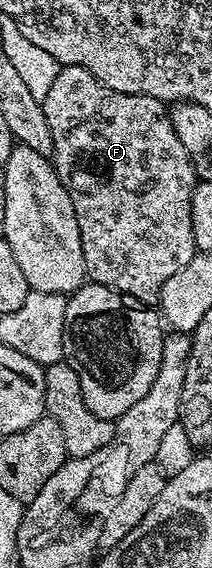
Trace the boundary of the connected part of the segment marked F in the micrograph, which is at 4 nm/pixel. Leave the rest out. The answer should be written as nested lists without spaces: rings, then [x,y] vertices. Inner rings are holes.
[[[62,66],[56,80],[52,80],[52,88],[48,88],[48,96],[41,99],[41,104],[44,117],[48,122],[48,130],[52,134],[54,168],[58,171],[64,188],[70,193],[72,208],[76,212],[76,224],[80,224],[80,244],[84,248],[87,279],[98,282],[101,286],[112,288],[135,303],[157,303],[158,294],[164,288],[168,276],[176,276],[176,272],[180,272],[180,268],[184,268],[184,264],[188,264],[196,253],[192,232],[192,196],[196,185],[196,175],[188,152],[184,152],[184,144],[180,144],[180,136],[176,136],[172,128],[167,103],[143,94],[116,92],[116,88],[108,88],[100,80],[96,80],[92,72],[84,68]]]

